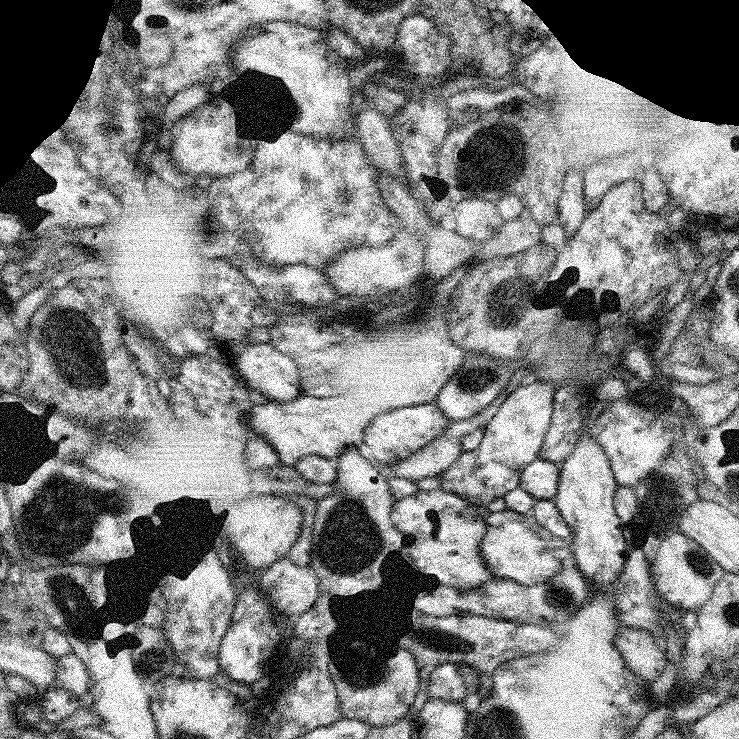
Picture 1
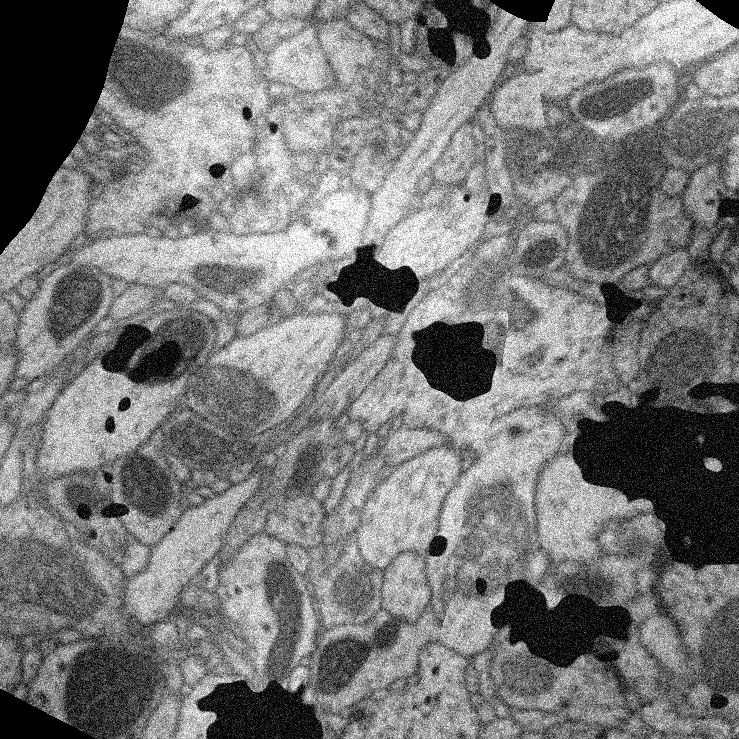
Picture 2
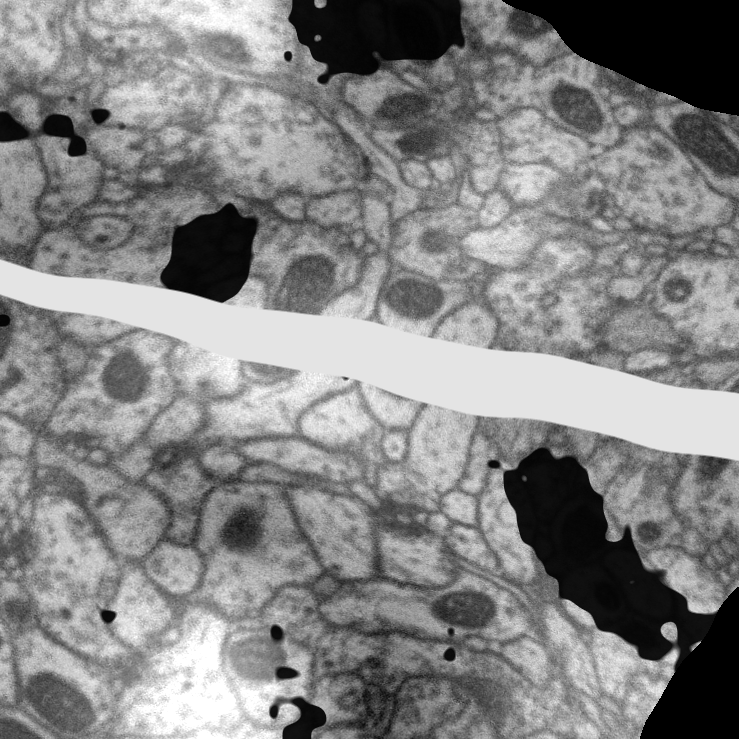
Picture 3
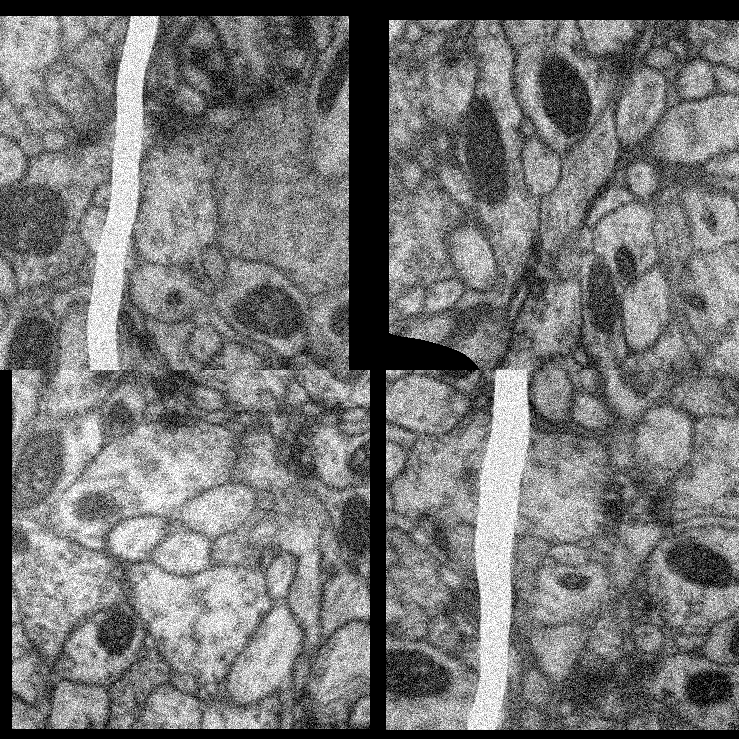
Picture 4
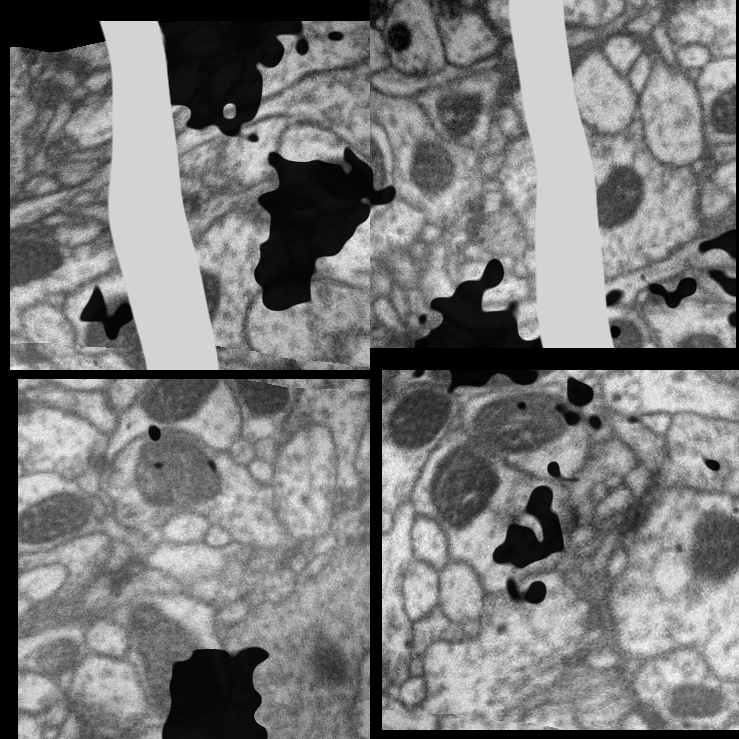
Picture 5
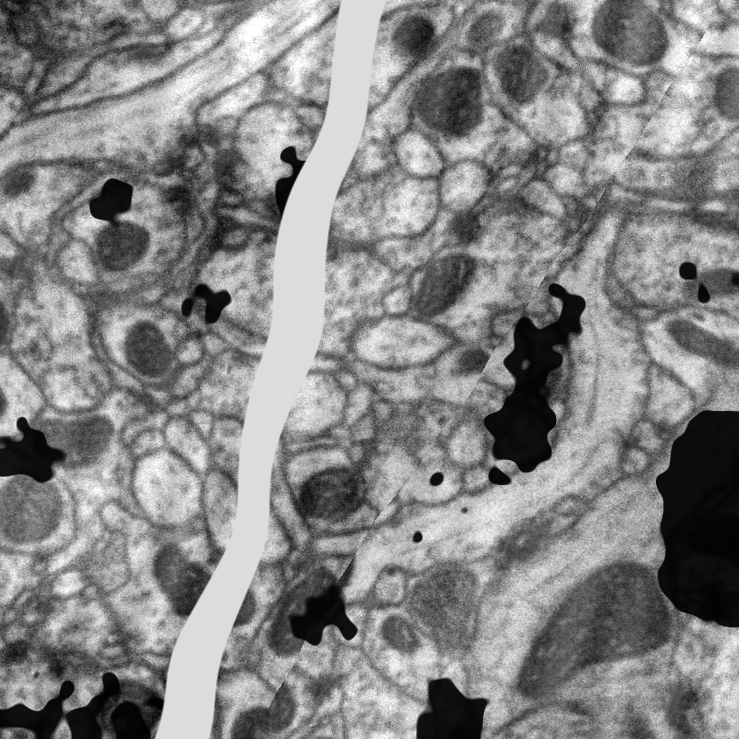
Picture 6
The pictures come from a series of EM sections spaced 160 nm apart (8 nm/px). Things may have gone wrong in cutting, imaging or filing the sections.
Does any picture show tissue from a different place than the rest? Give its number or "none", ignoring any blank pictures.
2

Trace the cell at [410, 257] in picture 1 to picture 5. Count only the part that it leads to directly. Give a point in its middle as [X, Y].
[185, 527]

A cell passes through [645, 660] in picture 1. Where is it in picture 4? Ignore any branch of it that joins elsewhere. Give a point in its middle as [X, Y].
[541, 169]

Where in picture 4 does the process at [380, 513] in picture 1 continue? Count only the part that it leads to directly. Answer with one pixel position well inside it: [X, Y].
[201, 625]

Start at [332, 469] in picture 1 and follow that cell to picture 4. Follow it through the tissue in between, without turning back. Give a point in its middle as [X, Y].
[282, 573]

